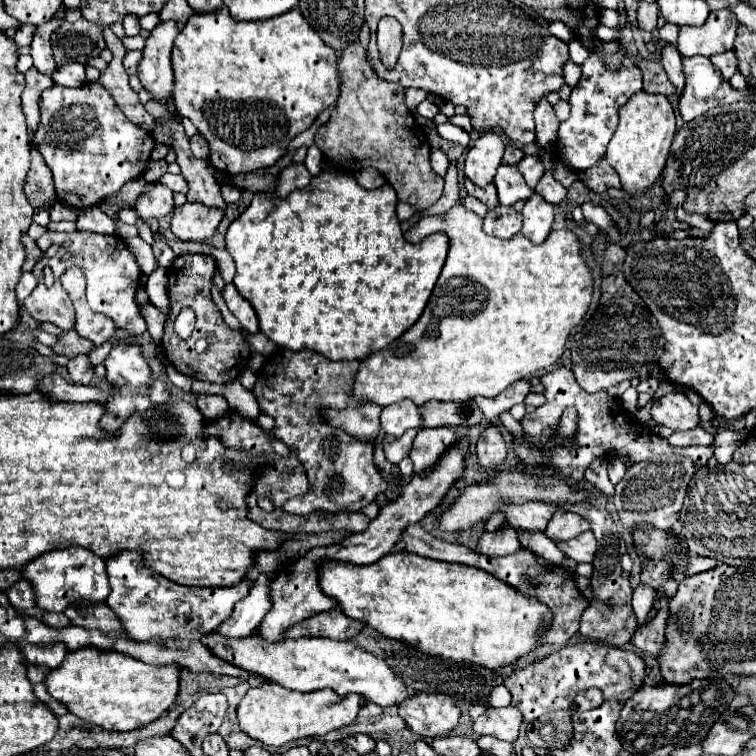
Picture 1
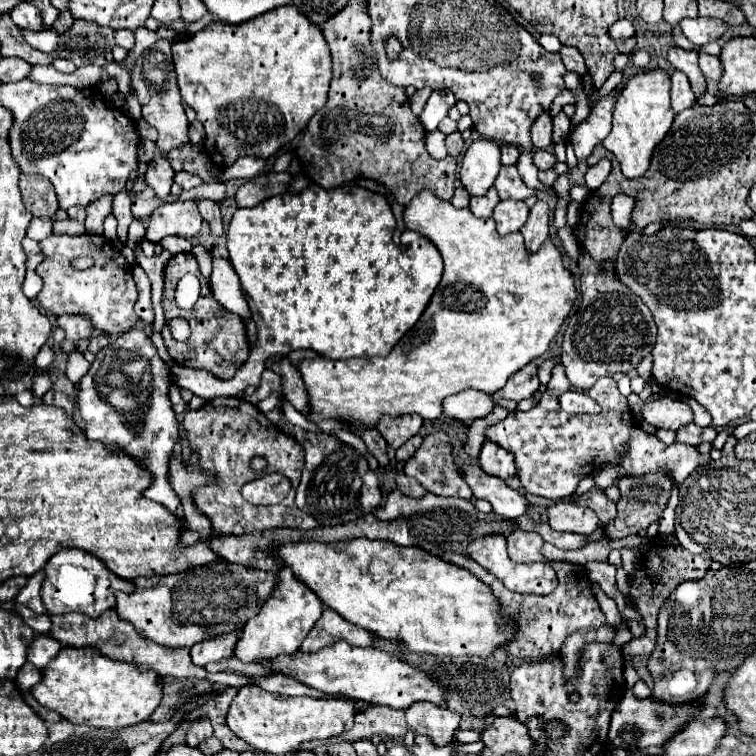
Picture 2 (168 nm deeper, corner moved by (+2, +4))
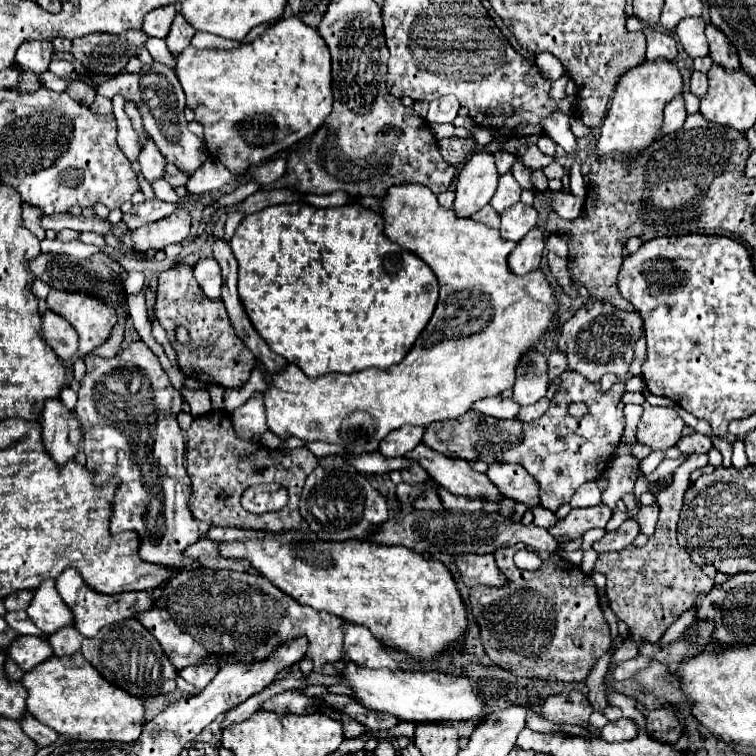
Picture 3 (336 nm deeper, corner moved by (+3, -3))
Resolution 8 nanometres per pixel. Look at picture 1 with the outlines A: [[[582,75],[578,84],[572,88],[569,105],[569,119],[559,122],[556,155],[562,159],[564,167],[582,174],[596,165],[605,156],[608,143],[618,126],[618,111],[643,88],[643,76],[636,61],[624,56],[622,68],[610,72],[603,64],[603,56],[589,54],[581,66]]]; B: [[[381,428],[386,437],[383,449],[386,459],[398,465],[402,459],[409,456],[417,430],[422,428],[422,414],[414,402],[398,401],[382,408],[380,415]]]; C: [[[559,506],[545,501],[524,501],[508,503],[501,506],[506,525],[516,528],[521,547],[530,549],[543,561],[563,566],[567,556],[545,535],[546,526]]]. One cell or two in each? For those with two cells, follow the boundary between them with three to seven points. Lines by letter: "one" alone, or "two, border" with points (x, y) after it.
A: one
B: two, border (416, 430), (408, 428), (399, 437), (386, 436)
C: two, border (516, 528), (542, 530), (544, 532)

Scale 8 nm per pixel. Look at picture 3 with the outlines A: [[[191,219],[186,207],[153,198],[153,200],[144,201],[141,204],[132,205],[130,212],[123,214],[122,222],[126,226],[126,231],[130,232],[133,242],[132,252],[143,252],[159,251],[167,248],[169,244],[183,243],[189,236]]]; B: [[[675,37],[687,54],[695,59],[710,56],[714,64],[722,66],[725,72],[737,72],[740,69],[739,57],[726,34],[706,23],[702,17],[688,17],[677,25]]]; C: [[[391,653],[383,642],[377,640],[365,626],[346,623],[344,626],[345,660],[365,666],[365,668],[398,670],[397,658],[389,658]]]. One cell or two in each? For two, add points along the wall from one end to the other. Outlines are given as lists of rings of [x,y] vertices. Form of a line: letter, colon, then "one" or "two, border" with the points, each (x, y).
A: two, border (179, 206), (161, 219), (156, 219), (129, 231)
B: two, border (706, 23), (704, 33), (708, 46), (708, 55)
C: one

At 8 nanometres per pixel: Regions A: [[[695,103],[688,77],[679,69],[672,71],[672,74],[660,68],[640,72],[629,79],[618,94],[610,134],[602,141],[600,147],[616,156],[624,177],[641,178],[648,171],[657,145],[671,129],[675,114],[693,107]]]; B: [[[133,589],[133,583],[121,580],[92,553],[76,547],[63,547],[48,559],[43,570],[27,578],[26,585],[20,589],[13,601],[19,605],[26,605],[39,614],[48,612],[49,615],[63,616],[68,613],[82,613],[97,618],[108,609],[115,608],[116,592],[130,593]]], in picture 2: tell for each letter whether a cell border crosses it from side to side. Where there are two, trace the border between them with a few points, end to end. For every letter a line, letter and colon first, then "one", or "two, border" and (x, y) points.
A: two, border (670, 74), (670, 105), (674, 114)
B: two, border (43, 570), (44, 575), (41, 582), (40, 597), (46, 611)

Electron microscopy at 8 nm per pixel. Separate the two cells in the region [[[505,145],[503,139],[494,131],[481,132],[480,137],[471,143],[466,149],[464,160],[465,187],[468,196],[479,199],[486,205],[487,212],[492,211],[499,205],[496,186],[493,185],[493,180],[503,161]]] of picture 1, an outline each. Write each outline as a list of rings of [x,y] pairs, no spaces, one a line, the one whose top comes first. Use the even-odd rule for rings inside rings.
[[[494,131],[481,132],[480,137],[466,149],[464,160],[465,178],[478,188],[493,183],[496,172],[503,161],[505,145]]]
[[[465,178],[465,187],[468,196],[479,199],[482,204],[486,205],[487,212],[492,211],[499,205],[496,186],[493,183],[488,184],[486,188],[478,188],[477,185],[473,185],[472,181]]]

